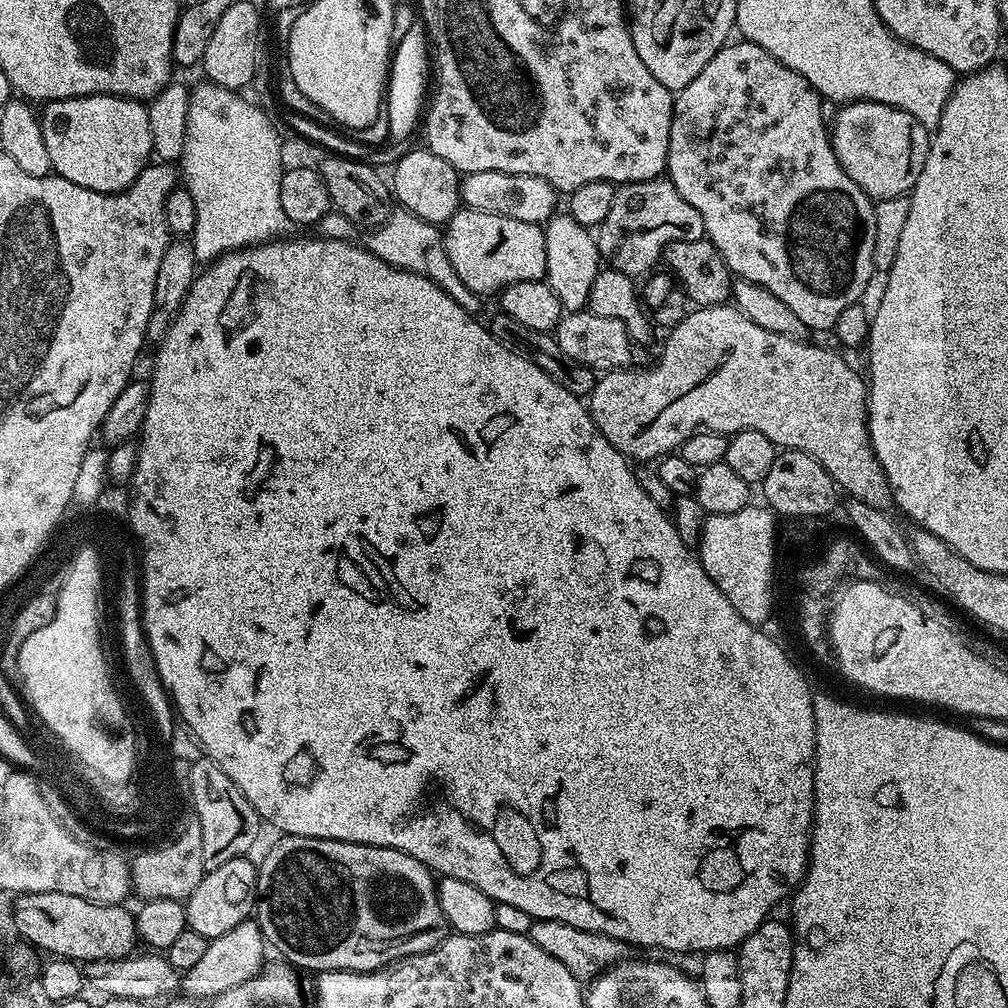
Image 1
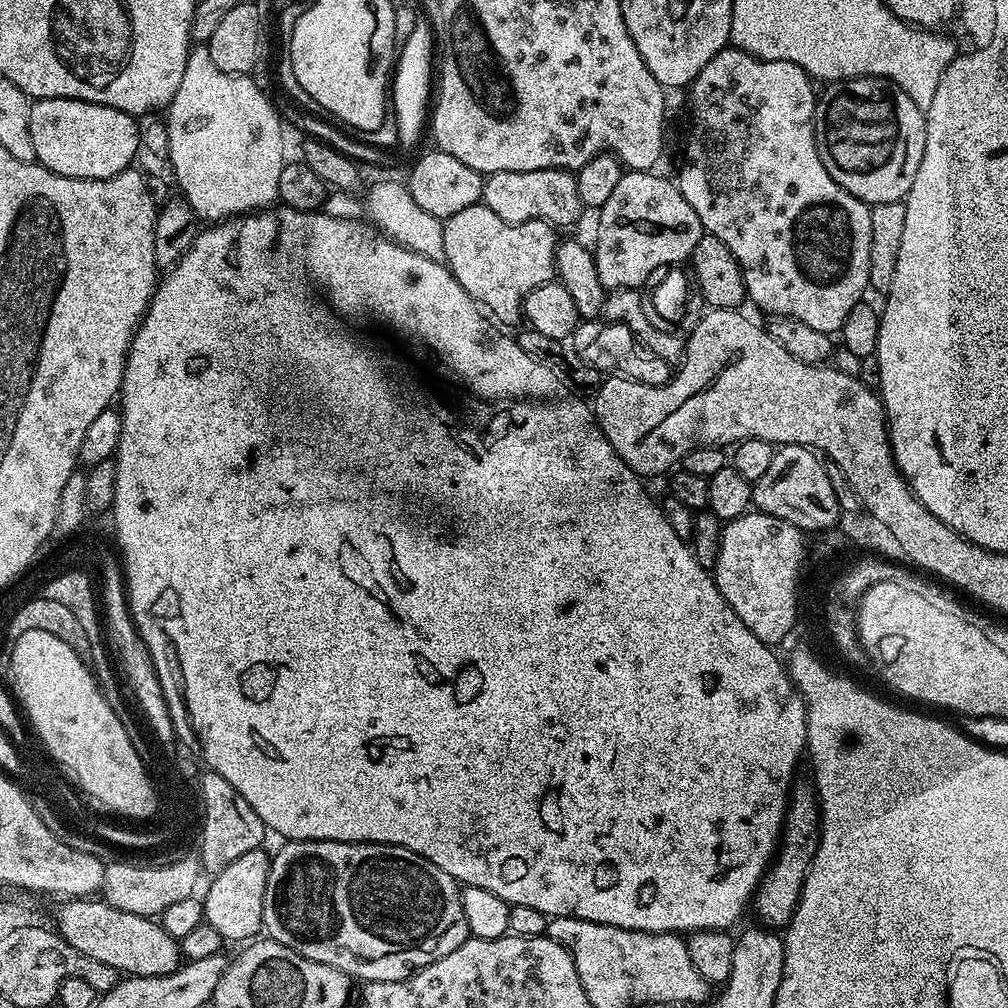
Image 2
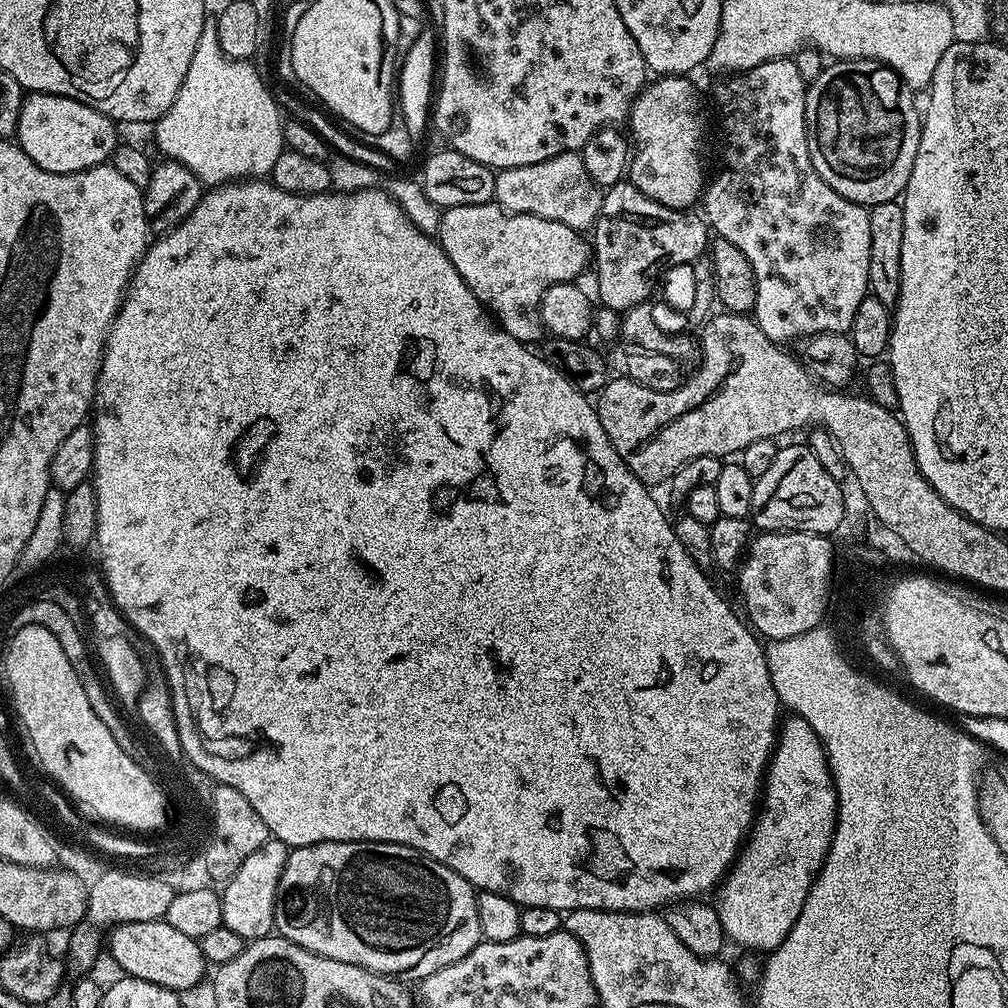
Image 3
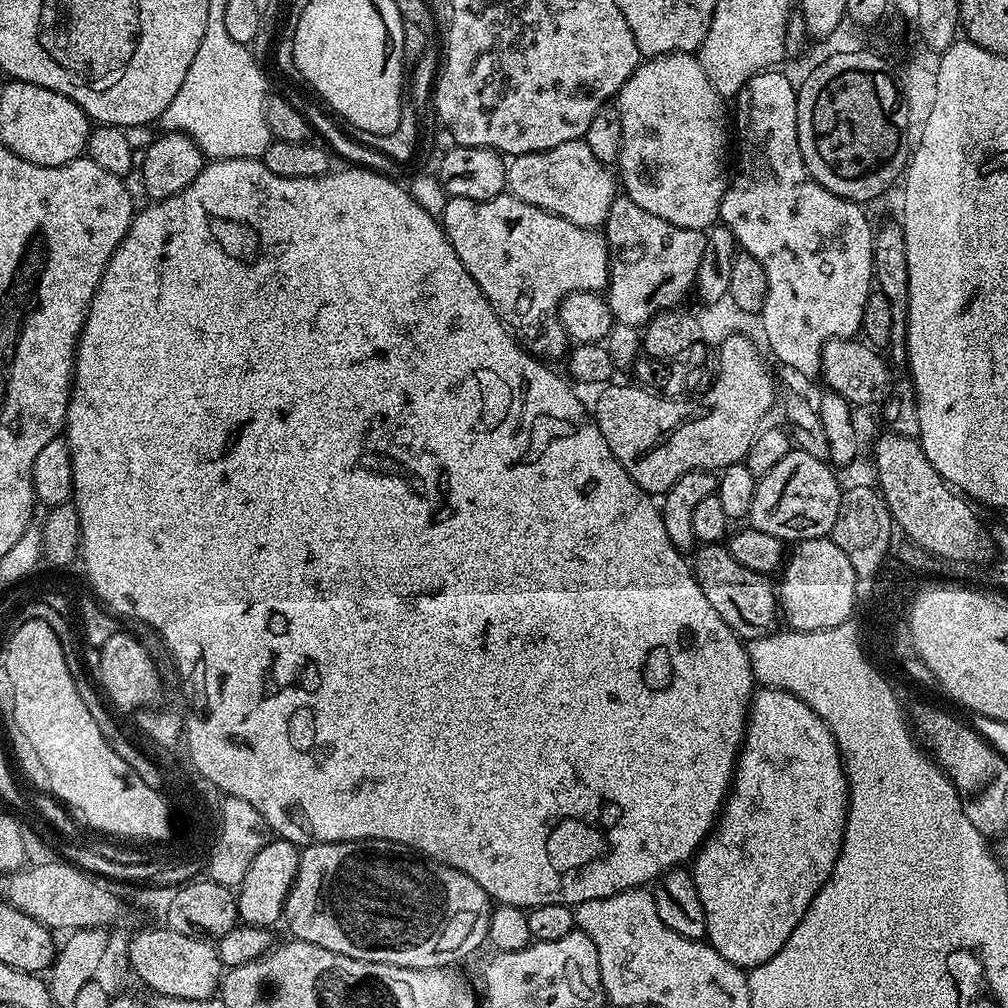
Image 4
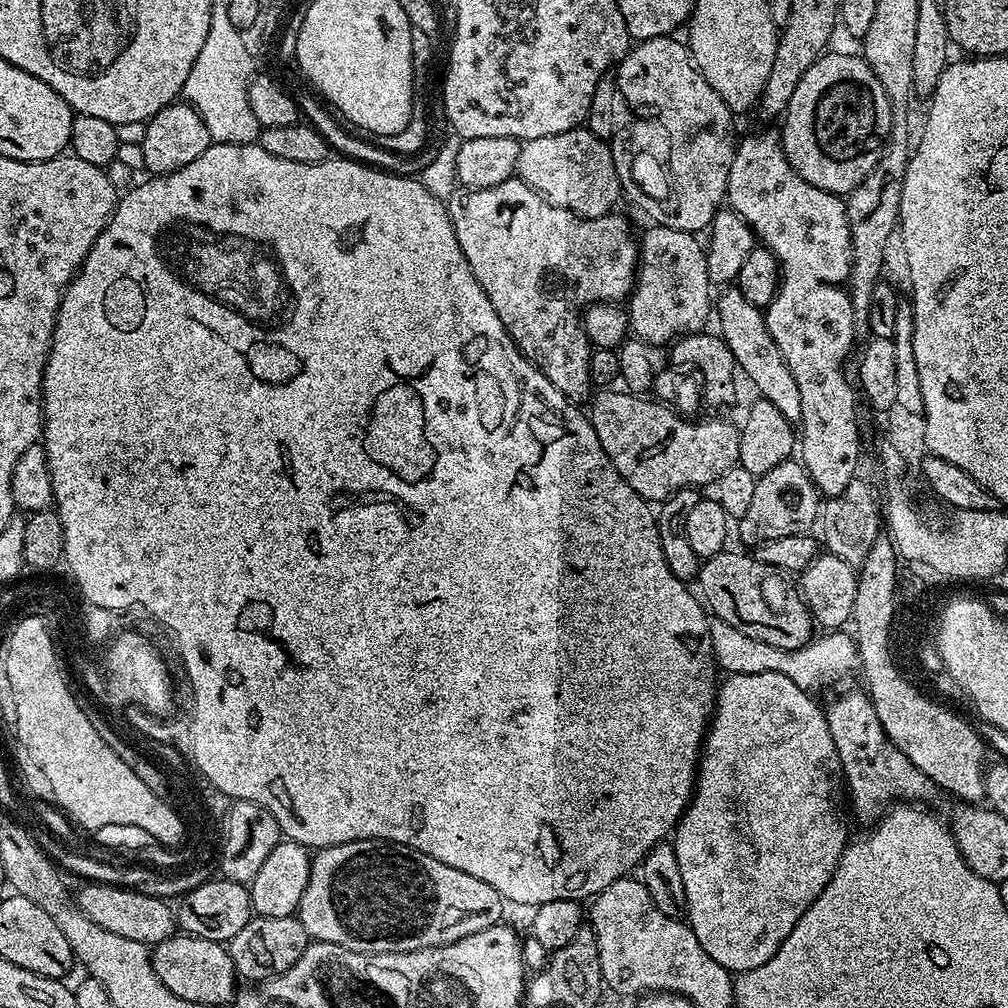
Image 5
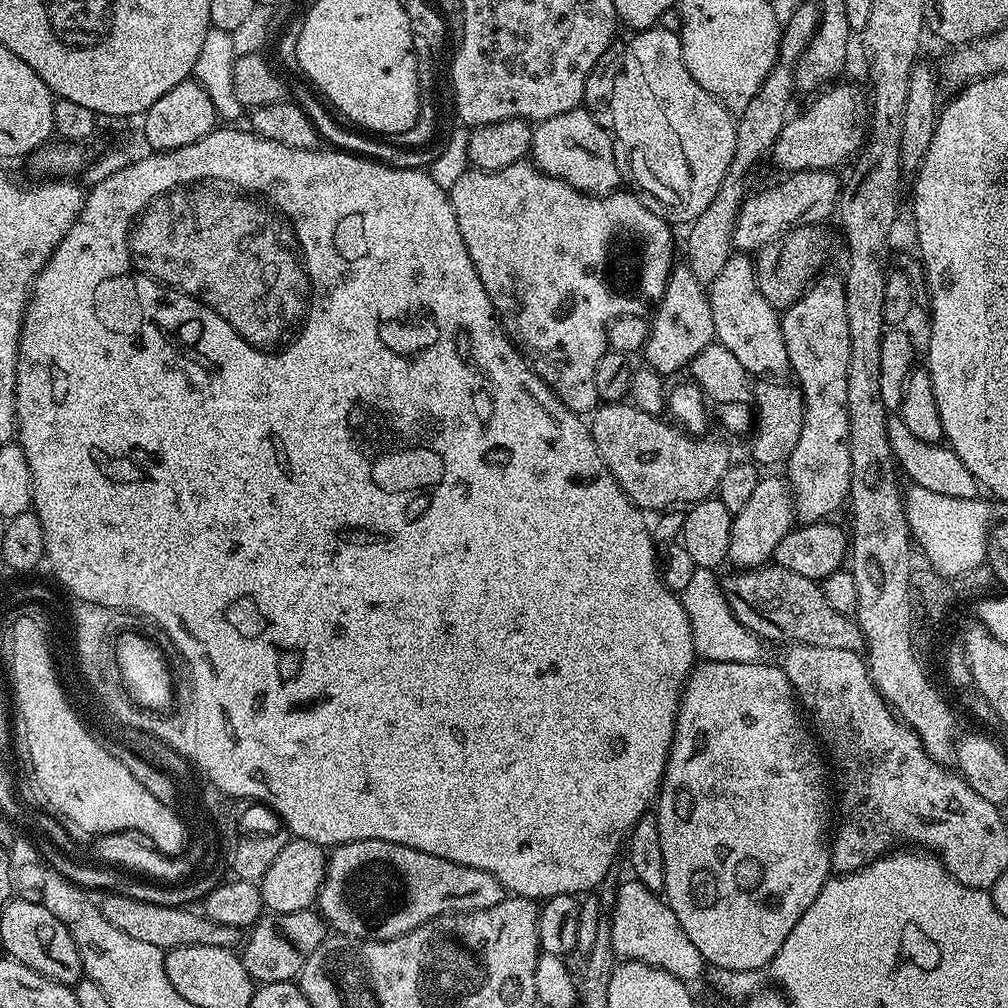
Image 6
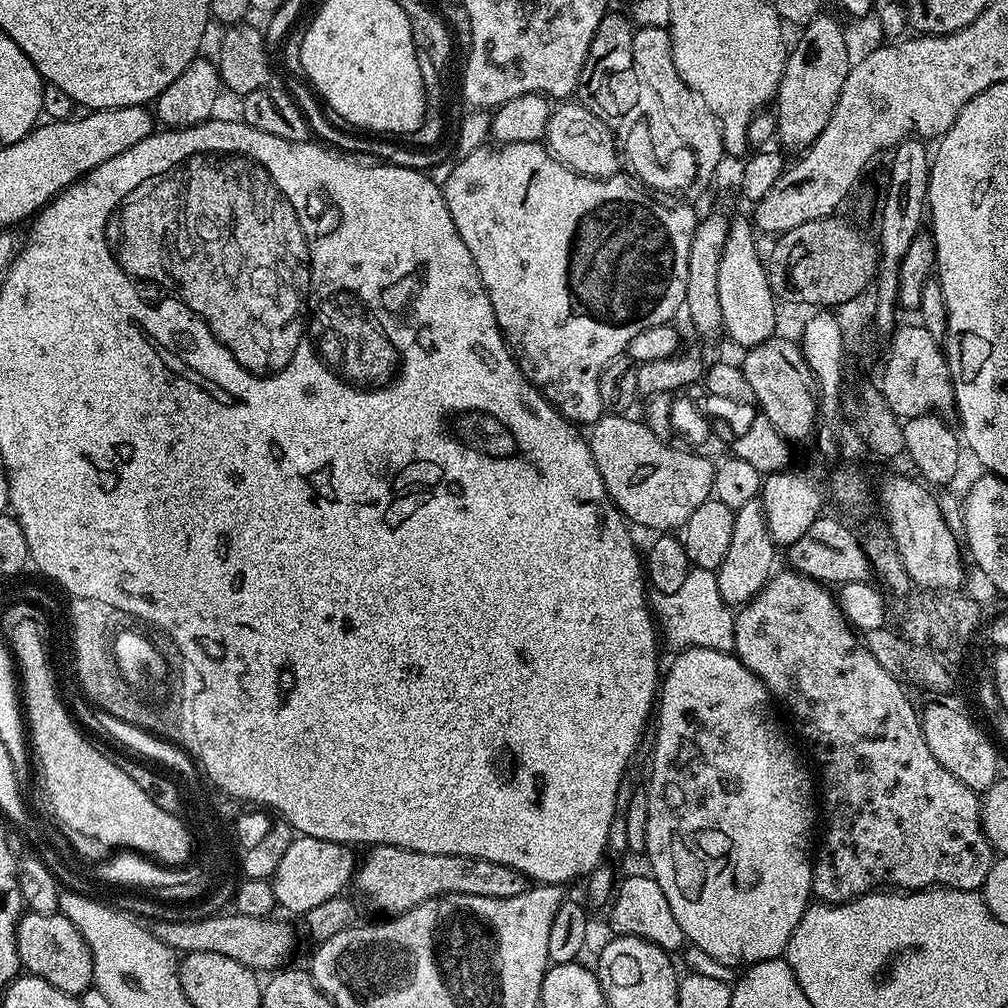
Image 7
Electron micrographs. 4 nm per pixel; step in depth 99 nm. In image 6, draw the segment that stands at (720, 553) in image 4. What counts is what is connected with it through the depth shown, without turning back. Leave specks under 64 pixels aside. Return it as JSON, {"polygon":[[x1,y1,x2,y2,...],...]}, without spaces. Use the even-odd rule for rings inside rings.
{"polygon":[[772,562,763,568,732,570,722,580,724,598,734,618,746,626,761,641,788,640,789,645,809,644,810,646,830,646,834,650,850,650,863,653,864,635,851,615,834,610,826,602,824,589,794,570,786,570]]}

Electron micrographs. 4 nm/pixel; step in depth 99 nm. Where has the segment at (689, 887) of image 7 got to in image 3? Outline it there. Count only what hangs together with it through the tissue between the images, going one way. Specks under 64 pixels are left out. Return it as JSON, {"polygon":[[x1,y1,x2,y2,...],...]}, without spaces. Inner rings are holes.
{"polygon":[[789,715,778,728,778,747,773,751,762,788,762,803,735,864,728,869,718,891,714,907,722,922,722,930,729,941,752,954,773,952,790,934,816,875,828,857,832,835,836,829,836,787,828,765,828,755,810,722,800,716]]}

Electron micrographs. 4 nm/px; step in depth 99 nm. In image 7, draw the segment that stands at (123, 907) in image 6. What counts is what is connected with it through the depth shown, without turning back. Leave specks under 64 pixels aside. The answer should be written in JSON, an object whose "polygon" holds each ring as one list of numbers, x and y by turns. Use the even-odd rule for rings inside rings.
{"polygon":[[232,910,198,922,157,920,150,929,153,936,177,954,223,954,225,958,234,958,234,962,242,962,242,966,264,974,269,970,279,970,291,961,288,959,292,956,292,928,286,921,276,919,246,918]]}

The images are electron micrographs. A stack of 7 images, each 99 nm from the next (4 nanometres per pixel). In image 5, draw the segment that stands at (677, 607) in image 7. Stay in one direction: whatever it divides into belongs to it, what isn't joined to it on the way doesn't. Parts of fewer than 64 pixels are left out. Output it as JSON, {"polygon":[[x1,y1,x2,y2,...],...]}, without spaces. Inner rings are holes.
{"polygon":[[713,619,710,623,710,638,712,639,712,654,721,669,728,674,766,674,781,672,794,682,794,686,805,690,820,688,832,684,839,676,847,672,857,671,860,654,856,650,855,639,847,636,847,631,832,630,824,636,813,638,806,646,795,648,789,652,778,646,770,646,770,642,758,642,758,638,750,638,750,634,742,634,742,630,734,630,726,622]]}

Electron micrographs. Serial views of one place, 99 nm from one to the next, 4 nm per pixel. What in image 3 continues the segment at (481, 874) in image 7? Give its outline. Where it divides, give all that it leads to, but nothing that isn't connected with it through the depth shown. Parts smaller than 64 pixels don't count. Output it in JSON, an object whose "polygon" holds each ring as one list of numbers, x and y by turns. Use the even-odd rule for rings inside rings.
{"polygon":[[377,840,318,842,310,846,293,848,289,851,288,861,282,870,282,878,278,882,278,890,276,891,276,922,274,928,279,935,285,936,290,942,294,942,322,958,362,966,370,969,371,972,381,972,384,976,407,978,409,981,419,982,425,976,442,970,442,966,450,966,454,962,466,958,466,954,470,954,470,950,474,950,474,946,481,943,478,906,476,905,477,895,477,889,473,888,470,882,466,882,466,878,462,878,462,874,450,870,450,866,442,866,442,862,431,860,429,856,414,854,410,846,387,844]]}

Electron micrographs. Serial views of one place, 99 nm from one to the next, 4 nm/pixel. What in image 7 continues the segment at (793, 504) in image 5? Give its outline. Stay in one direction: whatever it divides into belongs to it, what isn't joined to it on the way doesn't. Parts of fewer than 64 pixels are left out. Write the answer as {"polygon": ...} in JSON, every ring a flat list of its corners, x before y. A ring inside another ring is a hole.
{"polygon":[[759,499,746,502,746,506,735,509,734,534,730,538,730,550,726,550,726,558,722,558,720,567,715,569,718,578,718,594,722,602,729,606,749,604,773,575,772,563,776,560,777,545,770,538,770,530,766,526,764,507]]}

